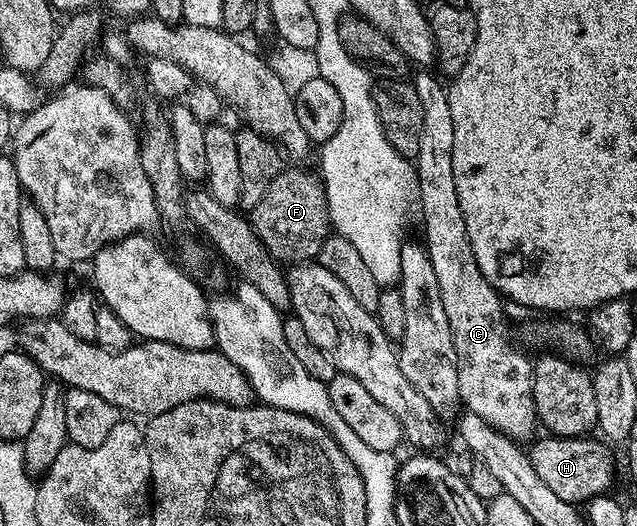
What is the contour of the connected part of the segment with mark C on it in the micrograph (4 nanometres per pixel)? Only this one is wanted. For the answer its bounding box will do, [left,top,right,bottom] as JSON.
[411,69,539,441]

